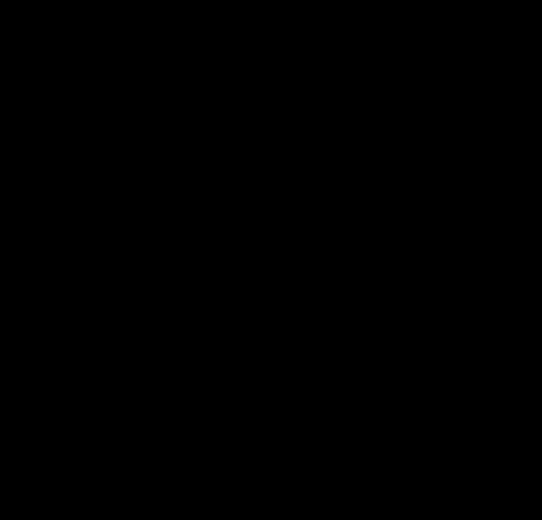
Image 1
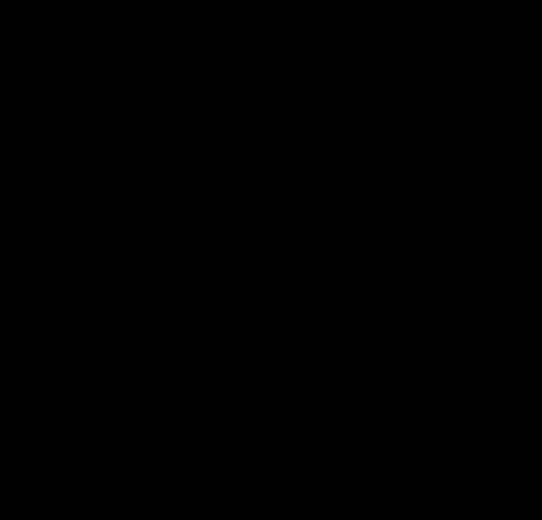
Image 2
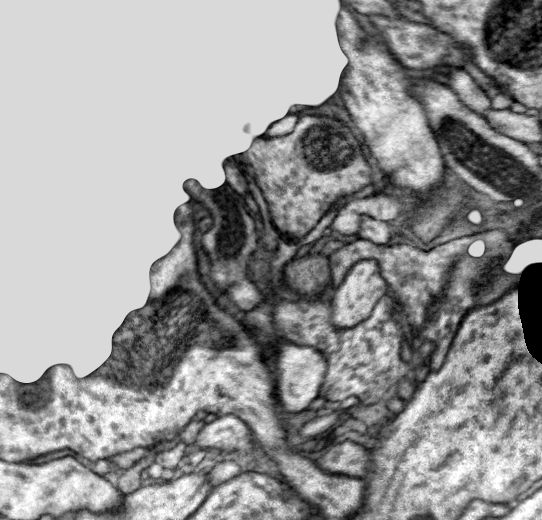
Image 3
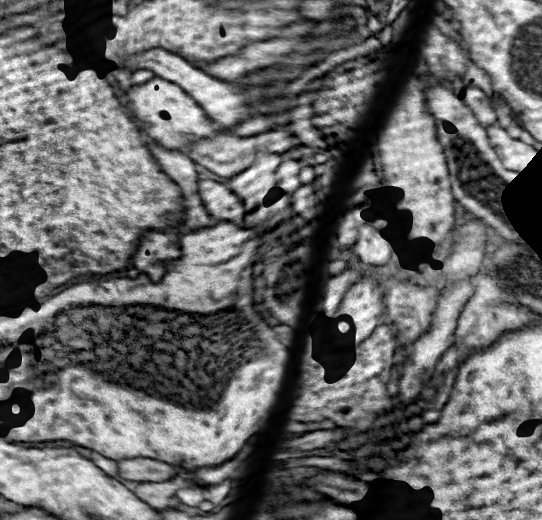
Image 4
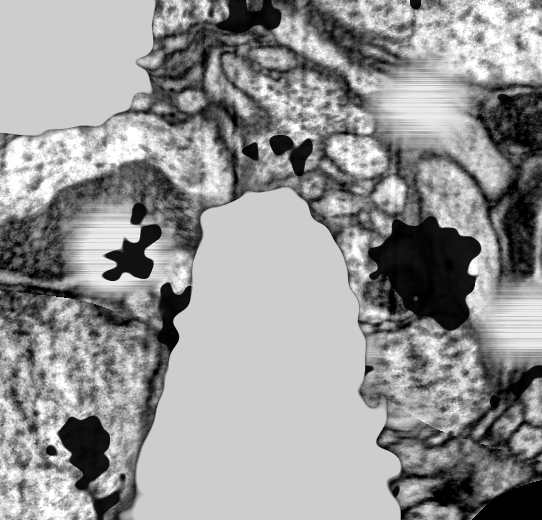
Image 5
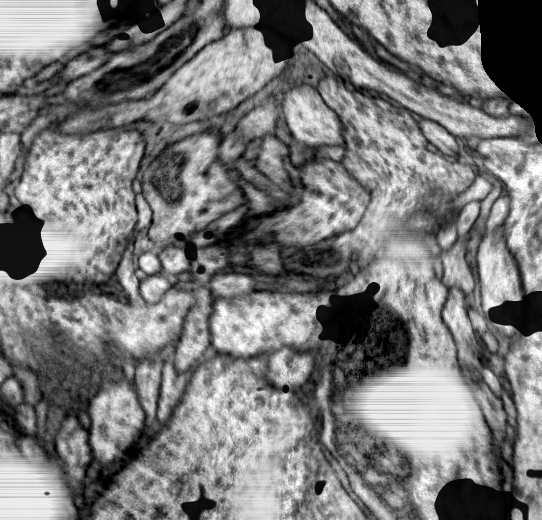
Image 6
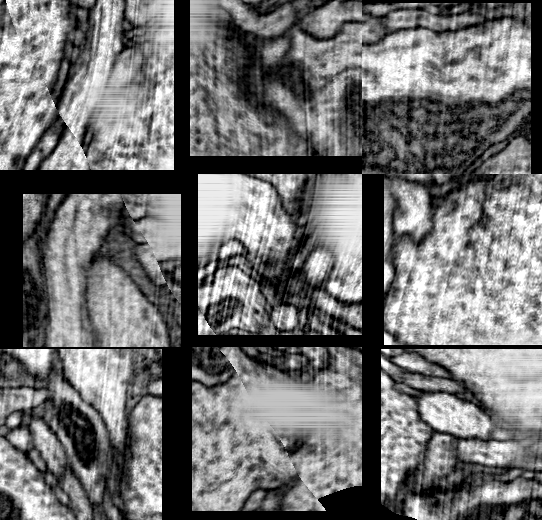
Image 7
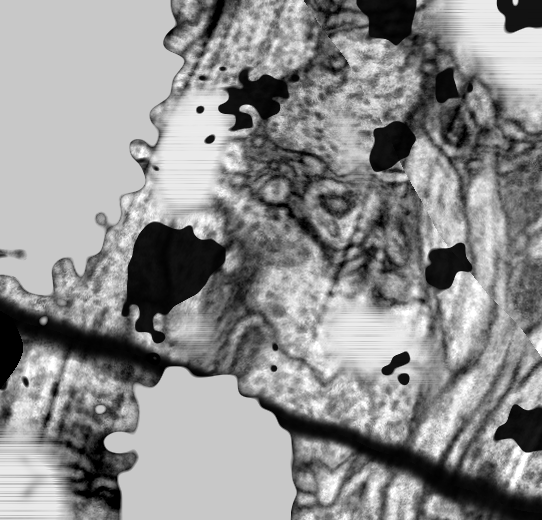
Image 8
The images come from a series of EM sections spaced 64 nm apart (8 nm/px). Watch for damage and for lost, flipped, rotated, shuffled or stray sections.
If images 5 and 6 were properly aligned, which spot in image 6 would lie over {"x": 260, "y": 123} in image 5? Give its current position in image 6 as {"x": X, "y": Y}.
{"x": 410, "y": 184}

